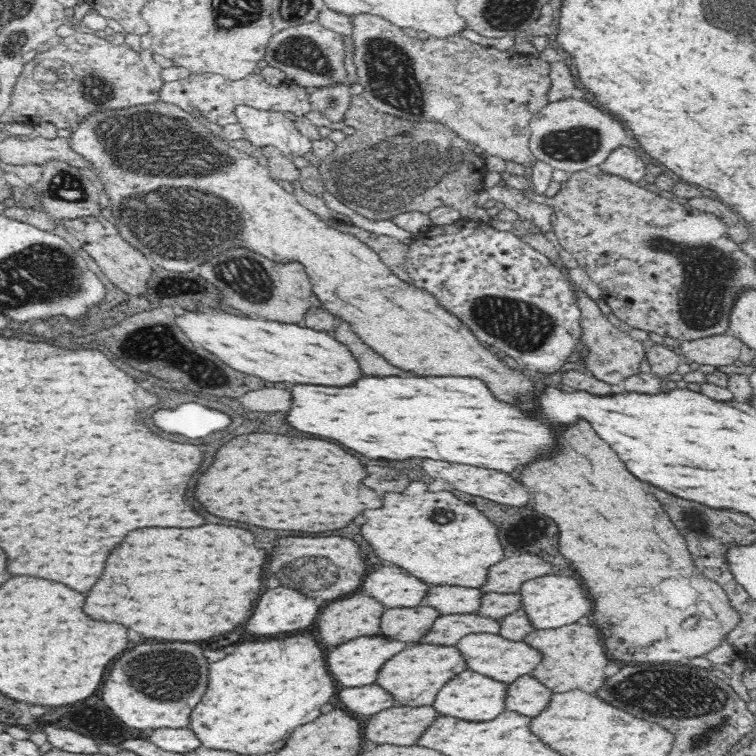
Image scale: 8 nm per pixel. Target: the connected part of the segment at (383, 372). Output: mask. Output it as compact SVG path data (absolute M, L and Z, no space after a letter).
M340 320L340 326L338 326L338 332L333 336L336 341L346 345L356 356L360 368L364 374L370 374L370 376L388 376L388 372L392 372L392 366L376 352L372 352L362 340L358 340L358 336L346 336L344 332L350 330L350 326Z

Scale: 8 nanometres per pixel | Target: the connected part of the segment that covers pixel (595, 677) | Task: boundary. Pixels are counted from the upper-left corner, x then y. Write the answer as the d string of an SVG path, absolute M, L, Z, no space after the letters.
M568 624L554 630L534 630L525 636L523 641L538 648L543 654L542 664L538 664L532 675L554 693L568 692L576 688L584 692L596 692L604 684L604 668L610 660L594 626Z

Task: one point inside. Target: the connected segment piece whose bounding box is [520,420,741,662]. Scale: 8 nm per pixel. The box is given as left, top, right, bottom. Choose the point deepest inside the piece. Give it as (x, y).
(633, 563)

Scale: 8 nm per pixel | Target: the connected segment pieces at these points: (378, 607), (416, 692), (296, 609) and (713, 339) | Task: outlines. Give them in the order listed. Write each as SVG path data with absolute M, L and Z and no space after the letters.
M354 594L328 604L318 620L318 640L326 646L338 646L358 636L376 636L380 632L380 616L386 608L372 596Z
M422 644L422 646L412 646L392 660L388 660L380 674L378 674L378 684L388 690L394 700L402 706L426 706L434 702L434 696L438 690L456 676L467 669L466 660L462 660L462 654L458 654L455 646L434 646L434 644Z
M278 586L274 590L266 590L260 596L246 630L256 636L302 630L314 624L318 608L320 606L312 598L300 594L298 590Z
M724 333L696 340L680 341L679 349L684 356L698 365L724 366L732 364L740 356L742 345L743 342L739 338Z

